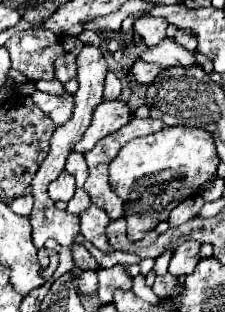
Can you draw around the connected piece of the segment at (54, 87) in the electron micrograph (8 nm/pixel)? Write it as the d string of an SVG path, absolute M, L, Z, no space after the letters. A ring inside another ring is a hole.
M56 78L50 80L50 82L44 82L44 80L36 80L34 86L40 90L40 92L48 92L48 94L64 94L64 88L62 88L62 82L58 82Z

